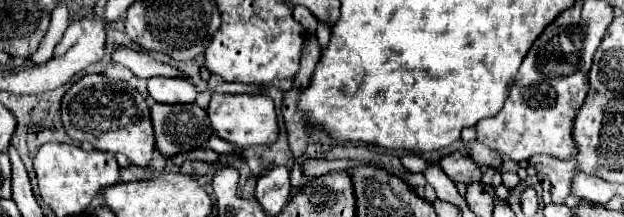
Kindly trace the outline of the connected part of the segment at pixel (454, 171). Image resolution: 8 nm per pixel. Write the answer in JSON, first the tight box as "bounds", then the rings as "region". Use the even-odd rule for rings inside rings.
{"bounds":[438,152,482,184],"region":[[[452,152],[444,158],[440,158],[438,166],[444,170],[444,174],[452,182],[472,184],[472,182],[480,182],[480,178],[482,178],[480,168],[470,160],[470,156],[462,156],[462,152]]]}

